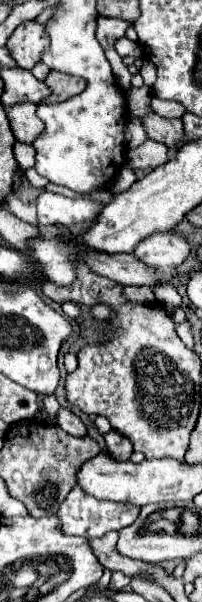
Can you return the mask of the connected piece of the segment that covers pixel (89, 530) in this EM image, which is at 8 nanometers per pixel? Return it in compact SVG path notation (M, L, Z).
M75 486L65 502L61 504L59 512L57 512L57 518L61 520L61 526L63 526L63 532L69 534L69 536L83 536L83 538L101 538L105 536L109 530L121 530L129 524L133 524L139 516L139 508L133 506L133 504L127 504L127 502L101 502L101 500L95 500L93 496L85 494L79 486Z

